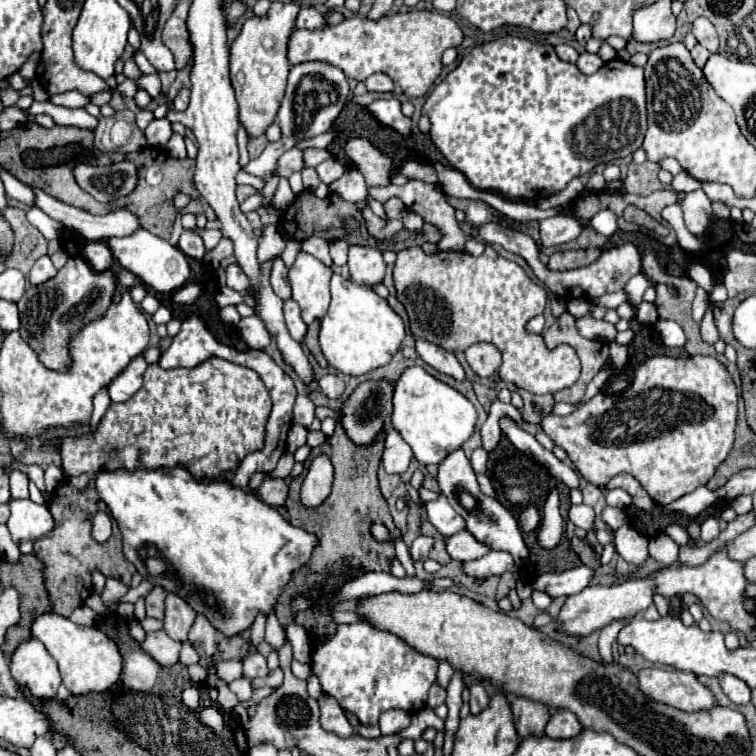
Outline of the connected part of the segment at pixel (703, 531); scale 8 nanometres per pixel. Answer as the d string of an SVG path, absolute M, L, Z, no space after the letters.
M708 517L708 519L702 523L702 527L700 527L700 539L702 539L704 543L712 541L718 533L720 533L720 527L718 527L718 519L716 519L716 517Z

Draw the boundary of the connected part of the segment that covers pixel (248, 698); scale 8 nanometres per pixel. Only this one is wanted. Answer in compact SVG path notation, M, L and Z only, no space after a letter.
M236 679L236 681L232 681L232 683L230 683L230 689L238 695L240 703L242 703L242 705L246 707L246 711L248 711L248 717L252 719L252 717L254 717L254 713L256 713L256 701L252 699L250 679L248 679L248 681L244 681L244 679Z

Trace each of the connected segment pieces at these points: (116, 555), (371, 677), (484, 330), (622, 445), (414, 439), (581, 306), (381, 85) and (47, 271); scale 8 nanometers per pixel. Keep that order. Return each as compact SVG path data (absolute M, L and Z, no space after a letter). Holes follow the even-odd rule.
M62 483L50 497L50 513L54 517L54 529L48 537L40 537L34 541L34 555L42 561L44 569L44 585L48 589L48 599L54 613L70 617L76 607L84 603L84 599L92 593L92 573L100 569L106 577L114 575L122 579L126 585L134 575L136 567L122 553L122 537L114 527L114 533L106 545L98 545L90 535L90 519L96 511L104 511L104 501L94 491L90 483L84 493L74 489L70 483Z
M360 621L338 625L336 633L324 645L316 647L312 671L320 681L323 693L338 699L344 711L354 713L362 723L378 725L380 713L388 709L416 713L426 707L428 691L436 681L438 661L410 649L396 635L378 631ZM374 681L378 681L376 687Z
M422 247L404 249L394 263L394 287L396 297L410 317L414 339L424 339L452 353L488 341L502 355L496 371L498 381L514 383L536 395L556 393L576 383L580 375L576 351L570 345L548 349L542 335L526 331L526 323L540 315L548 303L546 287L534 283L520 265L500 257L492 247L486 247L480 257L466 251L428 255Z
M658 355L644 361L632 371L632 383L624 393L604 395L596 393L584 407L568 417L554 413L542 415L544 433L562 447L580 475L598 487L604 487L620 473L632 475L646 493L658 503L666 505L674 499L706 485L718 465L728 457L734 443L734 427L738 415L738 389L732 375L716 357L666 357Z
M416 365L406 367L400 379L394 383L392 405L394 411L390 421L402 439L412 447L414 459L418 459L422 465L440 463L448 453L458 449L472 435L476 425L474 405L456 389L438 381Z
M576 298L567 302L567 311L576 318L590 315L590 303L586 299Z
M374 73L364 83L366 83L368 91L392 91L394 89L392 79L388 75L384 75L384 73Z
M44 255L44 257L40 257L40 259L34 263L34 267L32 267L32 271L30 271L30 283L32 283L32 285L42 285L44 281L52 279L54 275L56 275L56 267L52 265L50 257Z

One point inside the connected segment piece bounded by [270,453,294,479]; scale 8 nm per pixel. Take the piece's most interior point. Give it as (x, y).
(284, 466)

